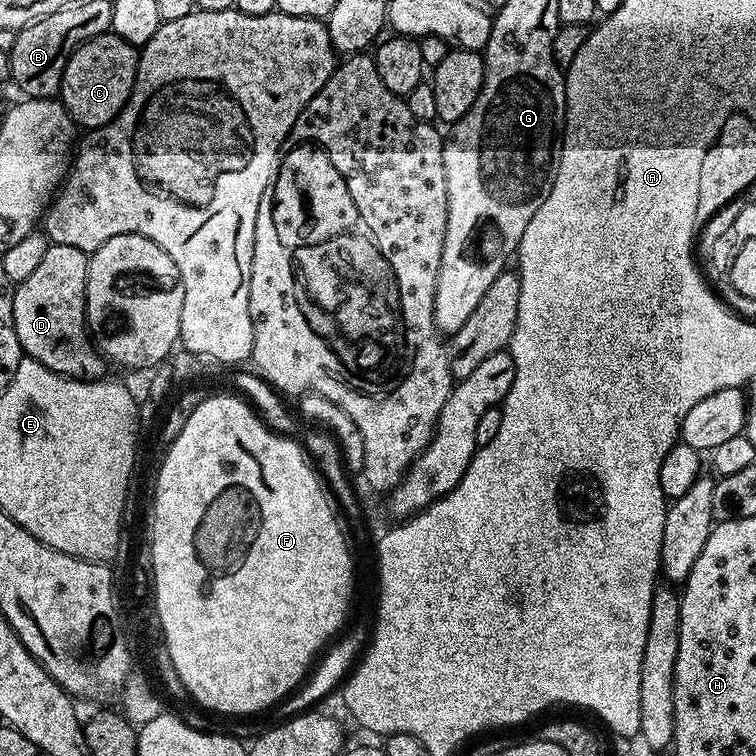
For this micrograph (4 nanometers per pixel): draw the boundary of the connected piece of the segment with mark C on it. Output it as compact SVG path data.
M111 34L87 40L73 52L64 71L64 80L60 83L58 96L77 125L85 124L85 129L88 130L101 128L103 124L109 124L124 109L124 103L128 101L128 96L132 92L132 84L136 81L137 59L138 52L133 45Z

